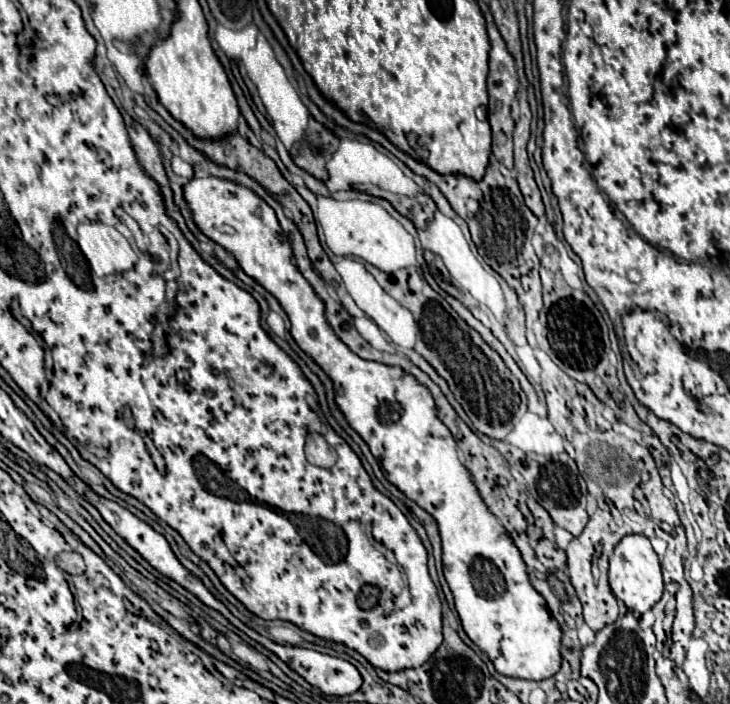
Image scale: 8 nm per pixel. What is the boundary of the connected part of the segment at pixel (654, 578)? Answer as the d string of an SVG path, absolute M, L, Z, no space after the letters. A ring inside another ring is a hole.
M633 534L625 536L613 550L613 556L609 560L609 588L613 596L625 604L627 610L643 614L649 608L653 608L663 594L663 576L659 568L659 558L651 548L649 538Z

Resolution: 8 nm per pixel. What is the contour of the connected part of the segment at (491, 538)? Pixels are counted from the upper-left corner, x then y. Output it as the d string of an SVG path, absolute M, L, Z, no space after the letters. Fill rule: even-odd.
M213 176L191 178L183 186L183 198L191 210L197 228L207 238L223 246L229 254L233 254L241 270L279 300L281 308L289 316L289 332L293 340L331 378L339 410L343 412L349 426L367 442L371 454L381 462L387 480L437 520L443 546L443 574L453 592L455 608L465 634L489 656L499 674L523 680L543 680L553 676L559 670L561 660L561 628L557 620L553 620L553 616L547 612L543 596L539 596L539 592L535 592L535 588L527 580L525 564L511 536L507 536L503 524L499 524L499 520L495 520L495 516L487 512L483 500L479 500L479 492L475 492L475 484L471 484L471 474L459 462L457 444L451 432L447 432L447 426L441 424L441 420L435 416L435 402L431 400L427 388L423 388L413 376L403 374L401 368L359 358L335 336L335 332L331 332L331 326L323 316L323 302L319 300L319 296L315 296L315 292L311 292L311 284L303 280L301 272L291 260L291 246L289 240L283 236L279 222L275 220L275 212L249 188Z

